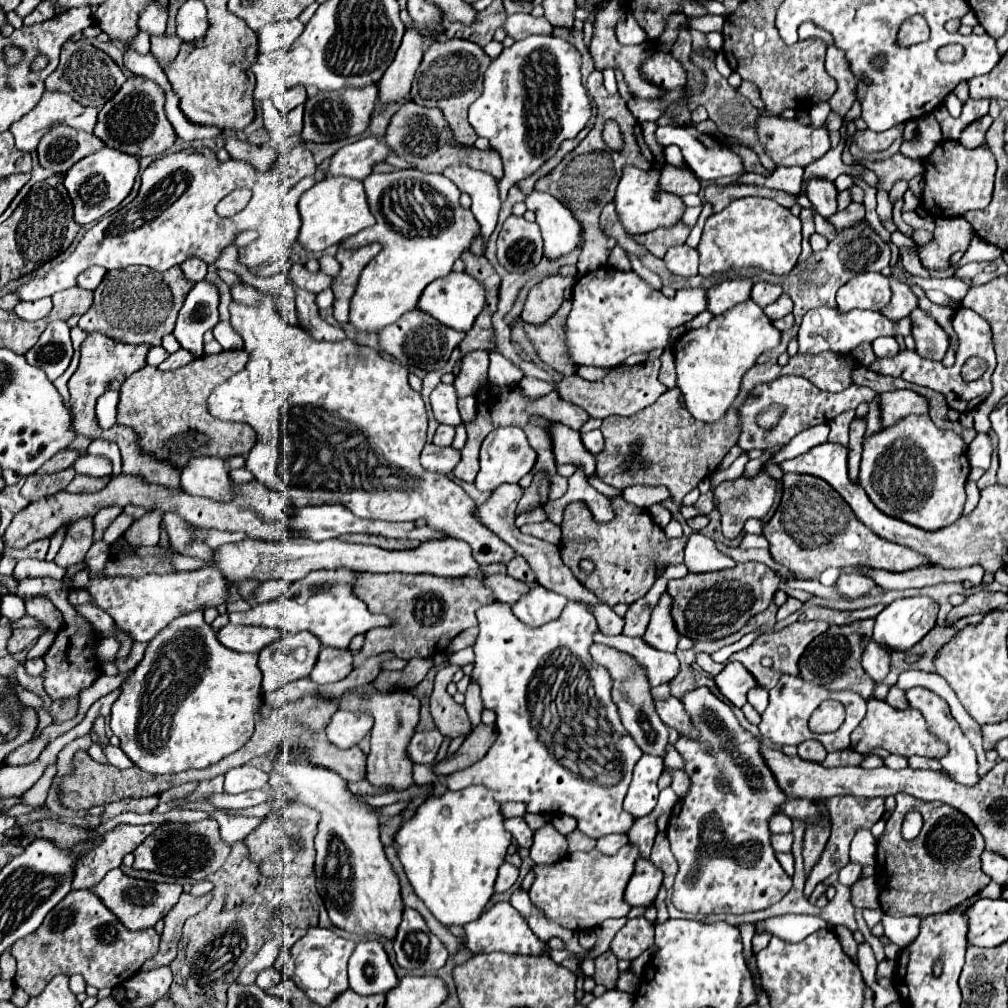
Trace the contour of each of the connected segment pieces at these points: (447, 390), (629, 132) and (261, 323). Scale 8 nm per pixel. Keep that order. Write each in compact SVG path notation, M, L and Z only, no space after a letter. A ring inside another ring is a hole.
M438 384L434 392L430 394L430 404L434 410L434 416L440 424L460 424L460 412L458 412L458 398L452 384Z
M594 70L588 76L586 88L588 88L588 94L594 98L596 108L598 108L596 124L592 126L592 130L588 132L588 136L570 154L566 154L564 160L552 172L548 172L546 176L542 176L536 182L536 190L548 192L554 198L558 198L572 212L572 216L578 218L578 222L582 226L582 240L584 240L584 244L582 244L582 252L580 252L580 258L578 258L578 264L576 264L576 268L578 268L580 274L586 274L586 272L596 270L600 266L606 266L606 260L610 256L610 250L616 246L616 242L612 238L606 238L602 234L602 228L598 224L598 216L600 216L602 208L608 202L612 202L612 198L614 198L616 184L618 184L618 180L622 176L622 166L624 164L634 164L634 166L638 166L642 170L650 170L652 164L654 164L654 156L652 156L650 148L644 142L640 124L636 122L634 116L630 116L630 110L627 108L626 101L620 100L620 96L610 96L606 92L602 72ZM608 118L616 120L620 124L620 128L622 128L624 148L620 152L612 152L604 144L604 140L602 140L604 120L608 120Z
M266 292L260 300L260 304L256 306L248 306L248 304L242 304L242 302L236 302L232 300L230 302L230 322L234 326L234 330L244 338L244 350L250 354L250 360L246 364L246 368L238 374L234 374L230 380L226 380L222 386L218 386L212 396L208 398L208 410L210 414L214 414L216 418L222 418L222 420L234 420L234 422L246 422L254 428L256 432L256 444L254 448L250 450L248 454L248 460L246 460L246 468L254 474L254 478L258 482L264 482L268 488L274 488L282 494L286 494L286 498L296 506L314 506L314 504L342 504L346 506L348 510L352 510L358 518L374 518L374 520L410 520L410 522L416 522L416 520L426 520L426 524L438 532L444 532L448 536L454 536L454 538L460 538L464 542L470 544L472 548L472 556L478 564L492 564L492 562L510 562L510 558L514 558L514 550L510 546L506 546L506 542L502 542L490 528L486 528L474 508L474 500L454 482L450 480L448 476L444 474L434 474L434 472L428 472L426 468L422 468L420 464L420 452L426 444L426 428L428 428L428 418L426 418L426 406L424 406L424 400L420 396L420 392L412 390L410 384L408 384L408 370L406 366L398 364L398 362L392 362L392 360L386 360L382 358L376 350L372 350L370 346L360 346L356 344L354 340L340 340L340 342L316 342L312 340L300 326L290 326L284 322L284 318L278 314L278 308L276 308L276 294L272 292Z

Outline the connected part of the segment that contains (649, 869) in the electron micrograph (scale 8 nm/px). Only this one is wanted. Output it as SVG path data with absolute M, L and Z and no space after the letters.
M640 858L636 862L636 870L626 886L624 900L630 906L650 906L658 894L658 888L662 884L662 870L658 870L650 860Z

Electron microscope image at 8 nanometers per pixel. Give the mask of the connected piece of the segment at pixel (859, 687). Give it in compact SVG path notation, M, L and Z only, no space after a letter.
M874 618L854 622L848 626L830 626L824 634L814 638L814 642L806 648L806 652L800 658L800 676L806 682L820 684L828 690L852 690L860 694L862 698L870 698L874 692L872 678L862 670L860 656L868 642L872 640L872 628Z

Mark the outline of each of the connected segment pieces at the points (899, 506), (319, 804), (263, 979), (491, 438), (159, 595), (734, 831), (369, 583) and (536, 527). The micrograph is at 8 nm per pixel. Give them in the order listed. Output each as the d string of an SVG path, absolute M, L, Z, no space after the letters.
M908 416L896 426L884 428L864 442L862 462L860 462L860 484L876 504L878 510L912 522L914 526L926 530L940 530L962 516L964 508L964 482L970 474L970 462L966 458L966 446L958 434L952 430L938 430L928 416Z
M284 744L274 748L272 768L286 778L300 804L306 804L320 814L316 834L316 888L328 908L332 924L356 934L382 934L394 938L404 904L398 876L380 842L374 808L358 794L352 794L344 778L334 770L312 764L302 748L286 750Z
M268 968L268 970L264 970L264 972L256 978L256 984L258 984L262 990L268 990L268 988L276 986L276 984L282 982L282 980L284 980L284 976L278 974L276 968Z
M506 426L506 428L496 428L492 430L480 450L480 472L474 480L476 488L480 492L492 492L504 482L518 482L522 476L526 476L536 464L536 452L530 448L526 432L518 426Z
M94 542L86 554L88 568L90 568L90 586L86 592L90 594L90 604L102 608L106 614L114 618L114 622L130 632L134 640L150 642L162 626L168 626L172 618L188 614L194 608L208 608L218 606L228 600L226 580L214 566L202 566L194 572L174 572L174 574L146 574L140 578L130 576L106 576L102 570L110 558L108 546L104 542Z
M696 686L686 692L680 702L690 714L692 728L698 730L696 738L678 738L676 750L684 760L684 772L690 778L690 788L680 796L672 810L666 836L672 846L672 854L678 860L678 874L674 882L672 902L682 912L692 914L746 914L754 910L770 908L780 902L792 888L792 878L782 870L776 860L776 852L770 842L768 820L778 814L780 806L788 800L784 790L778 786L772 770L768 768L760 748L762 740L750 730L742 728L732 708L714 696L706 686Z
M354 572L354 578L354 594L368 604L370 612L386 614L390 620L394 620L392 626L372 628L366 634L360 658L394 652L398 658L410 660L416 656L434 656L438 652L444 652L444 648L456 634L470 626L476 626L476 610L494 600L492 592L482 586L476 576L442 578L434 574Z
M544 520L538 524L526 524L526 526L522 526L522 530L524 530L524 534L536 536L540 540L560 544L560 526L556 526L552 520Z

